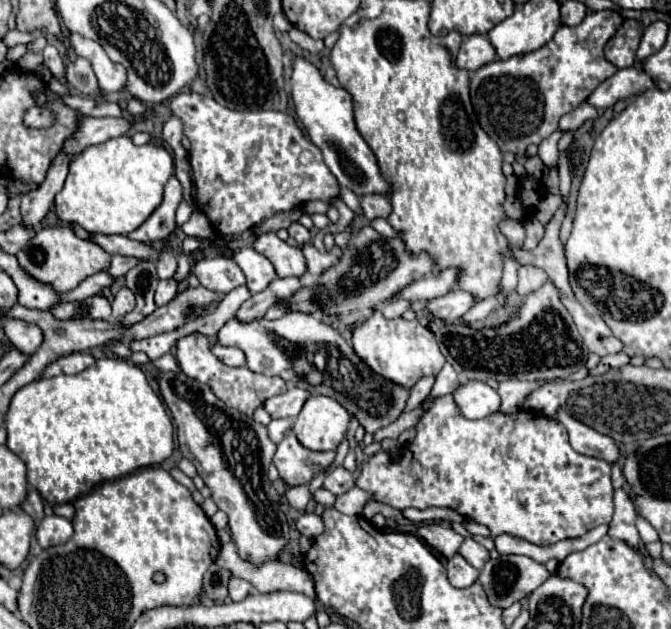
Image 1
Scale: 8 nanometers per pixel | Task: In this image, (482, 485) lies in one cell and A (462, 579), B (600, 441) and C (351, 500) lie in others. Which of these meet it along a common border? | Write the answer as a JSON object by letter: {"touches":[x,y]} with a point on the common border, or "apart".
{"A":"apart","B":{"touches":[572,446]},"C":{"touches":[364,490]}}

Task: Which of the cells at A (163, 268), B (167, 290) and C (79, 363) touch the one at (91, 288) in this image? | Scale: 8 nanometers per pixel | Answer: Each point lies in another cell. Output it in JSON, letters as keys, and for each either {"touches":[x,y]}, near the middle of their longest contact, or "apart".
{"A":"apart","B":"apart","C":"apart"}

